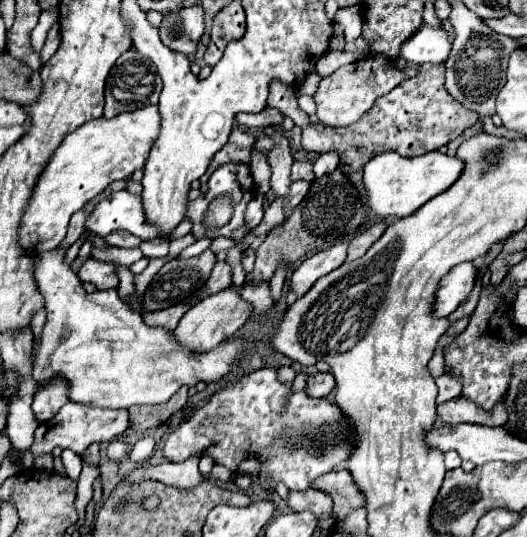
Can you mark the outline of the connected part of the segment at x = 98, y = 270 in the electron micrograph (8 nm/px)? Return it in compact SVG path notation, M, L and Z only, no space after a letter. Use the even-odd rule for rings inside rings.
M88 258L84 262L84 266L78 272L78 278L82 282L94 284L98 290L108 290L108 288L118 286L118 276L114 274L114 266L98 262L98 260L92 260L92 258Z

